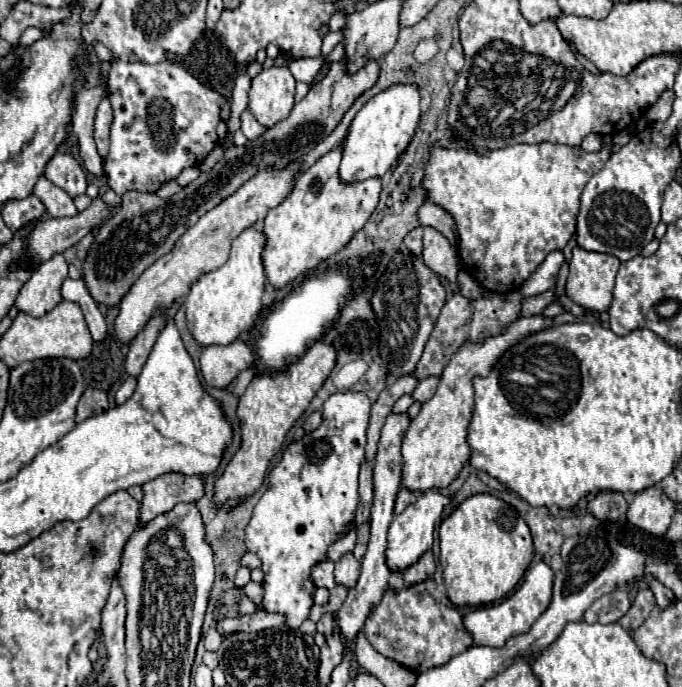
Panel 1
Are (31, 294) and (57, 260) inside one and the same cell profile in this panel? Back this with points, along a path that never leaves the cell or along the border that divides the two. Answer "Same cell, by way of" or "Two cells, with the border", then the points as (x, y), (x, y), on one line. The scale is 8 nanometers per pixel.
Same cell, by way of (45, 277)

